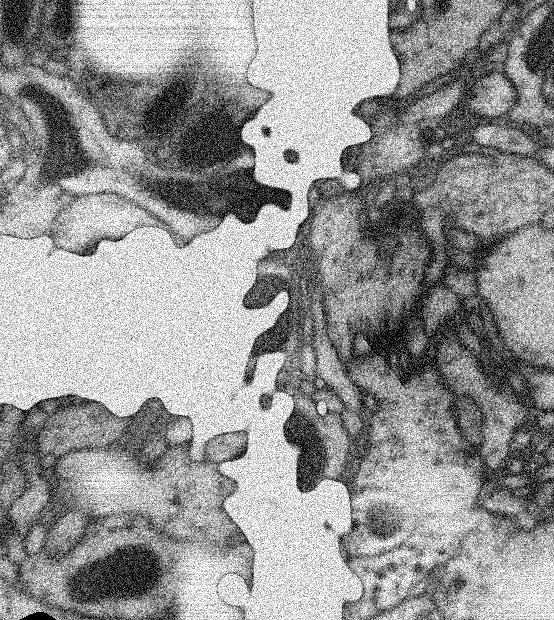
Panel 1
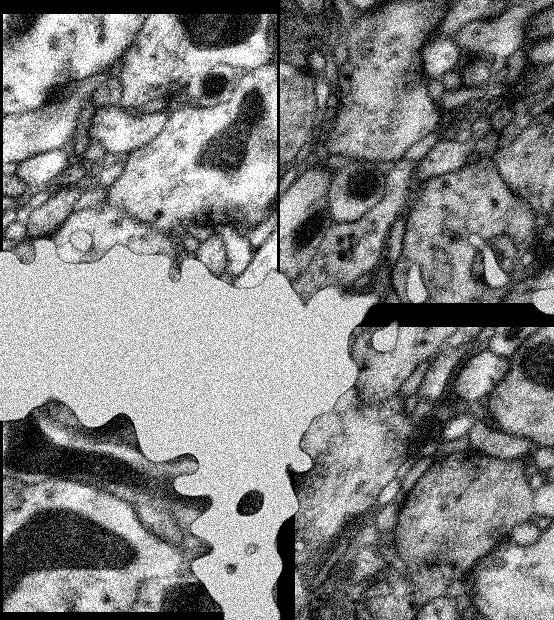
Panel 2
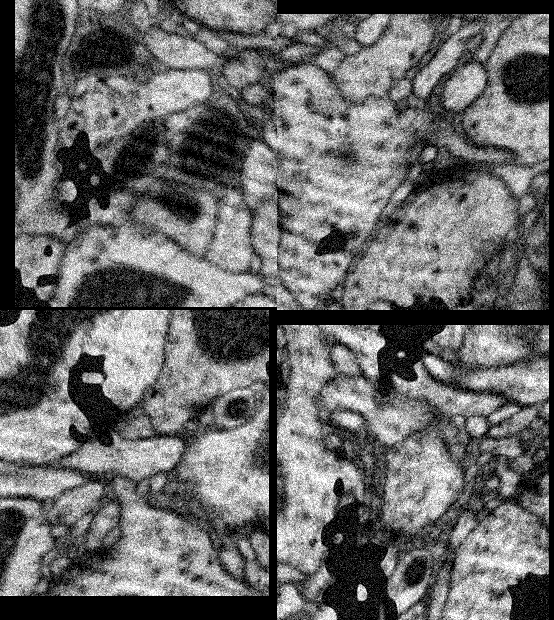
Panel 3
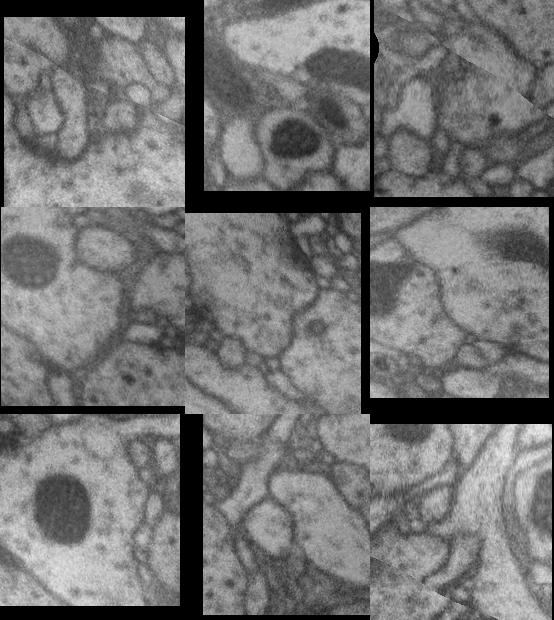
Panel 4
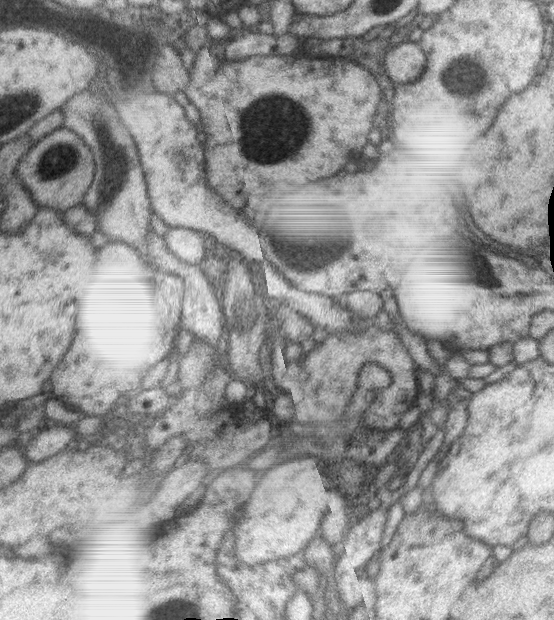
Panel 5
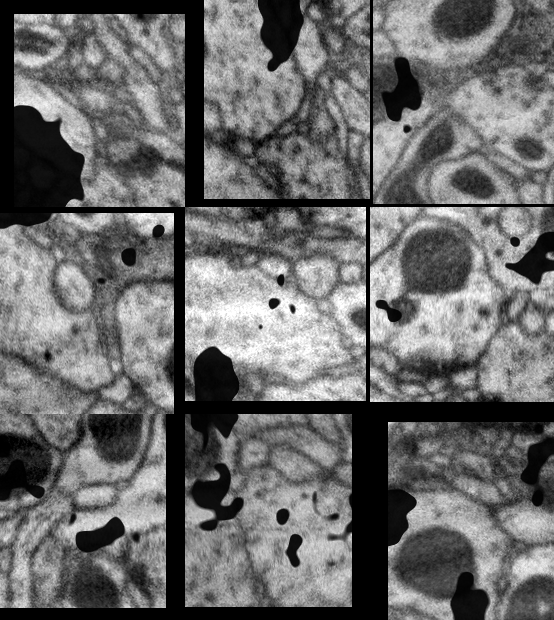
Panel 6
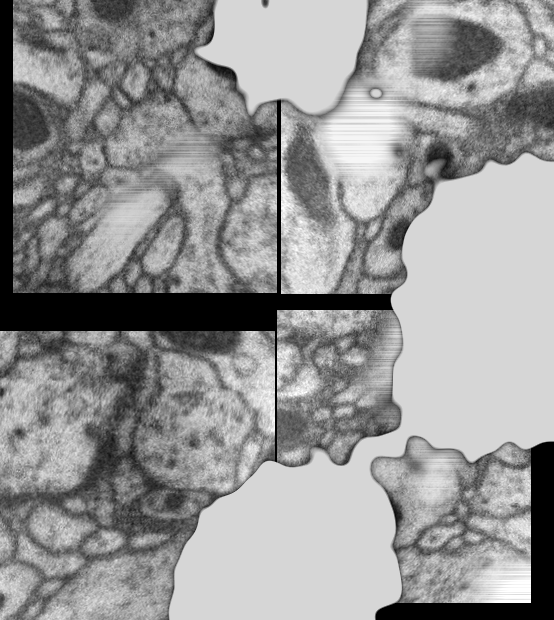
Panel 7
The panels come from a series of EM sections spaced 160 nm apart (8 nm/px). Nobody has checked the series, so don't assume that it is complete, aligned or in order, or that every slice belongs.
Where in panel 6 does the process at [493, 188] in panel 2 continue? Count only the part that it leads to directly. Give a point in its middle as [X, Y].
[318, 180]

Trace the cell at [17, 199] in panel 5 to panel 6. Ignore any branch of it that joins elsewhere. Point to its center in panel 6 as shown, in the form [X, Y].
[294, 467]

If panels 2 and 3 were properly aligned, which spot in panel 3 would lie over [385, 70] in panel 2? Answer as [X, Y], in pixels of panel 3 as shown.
[423, 445]

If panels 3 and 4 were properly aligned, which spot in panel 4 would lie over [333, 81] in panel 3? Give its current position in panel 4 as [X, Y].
[67, 426]

